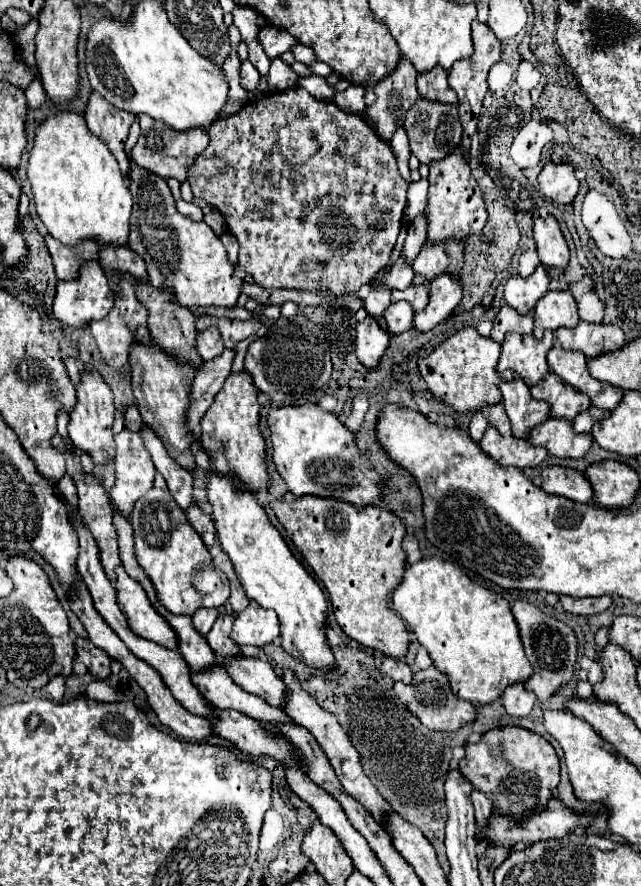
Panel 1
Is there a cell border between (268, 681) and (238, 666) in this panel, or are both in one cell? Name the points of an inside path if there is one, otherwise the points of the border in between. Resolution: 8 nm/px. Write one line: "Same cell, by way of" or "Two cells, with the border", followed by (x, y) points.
Same cell, by way of (251, 679)

